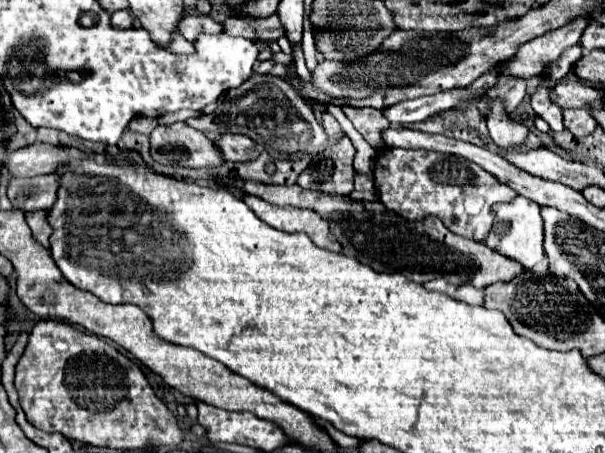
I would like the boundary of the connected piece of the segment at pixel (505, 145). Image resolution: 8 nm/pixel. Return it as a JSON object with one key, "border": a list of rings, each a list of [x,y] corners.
{"border":[[[491,99],[489,101],[489,109],[487,109],[487,127],[491,133],[491,139],[495,141],[495,145],[501,151],[511,151],[511,149],[519,149],[521,143],[527,137],[527,127],[523,123],[511,121],[511,117],[505,113],[505,107],[499,99]]]}

